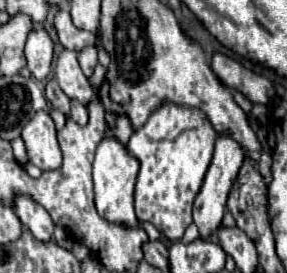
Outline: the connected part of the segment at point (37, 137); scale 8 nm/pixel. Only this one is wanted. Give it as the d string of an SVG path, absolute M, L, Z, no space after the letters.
M39 110L21 132L21 138L29 152L29 162L41 170L57 170L61 166L61 150L57 144L55 124L49 112Z

